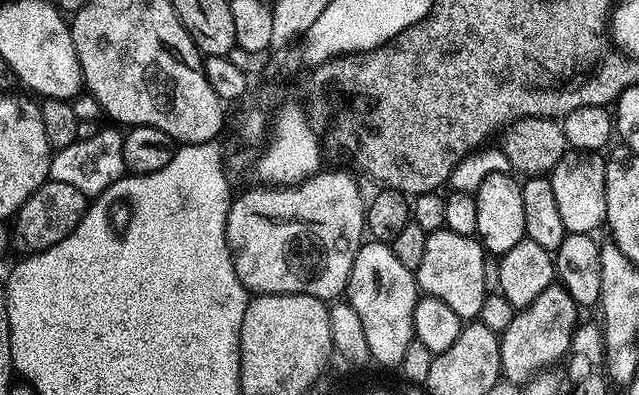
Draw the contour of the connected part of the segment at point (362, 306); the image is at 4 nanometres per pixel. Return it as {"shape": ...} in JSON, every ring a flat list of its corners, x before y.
{"shape":[[374,240,364,241,353,260,345,298,361,320,372,363,402,367,405,352,409,349,409,344,415,341,413,312,420,297,419,283,415,281,413,271,405,268,405,264,393,256,390,245]]}

